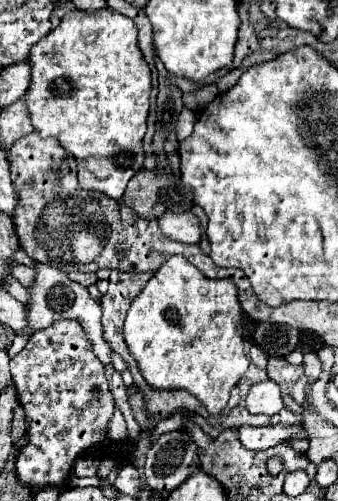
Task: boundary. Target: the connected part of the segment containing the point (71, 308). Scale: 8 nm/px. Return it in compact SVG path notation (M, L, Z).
M36 264L34 272L36 272L36 280L34 280L32 288L28 288L28 292L32 296L32 302L26 306L30 328L40 330L40 328L48 328L50 324L54 324L58 320L76 320L76 322L82 324L82 328L86 332L86 338L90 340L90 346L98 354L98 360L104 366L112 366L114 350L110 348L110 344L102 336L102 302L92 298L90 292L82 284L72 282L68 278L68 274L62 272L62 270L56 270L56 268L46 266L46 264Z

